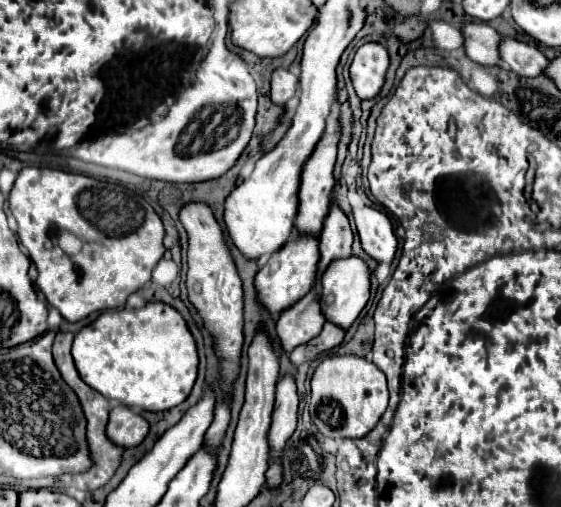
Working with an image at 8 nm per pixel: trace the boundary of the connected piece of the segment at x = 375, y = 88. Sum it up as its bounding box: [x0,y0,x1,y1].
[350,43,388,101]

